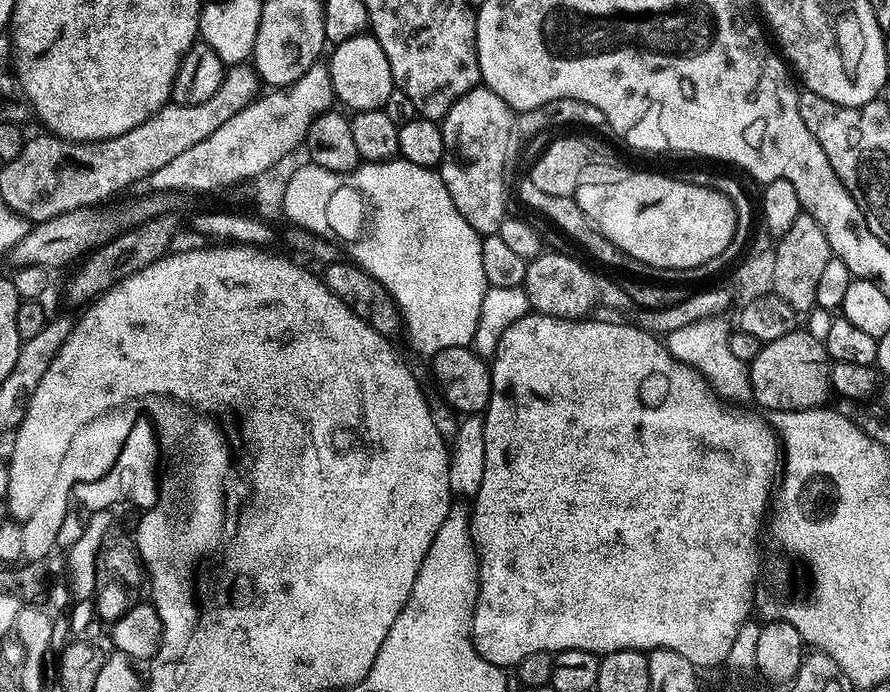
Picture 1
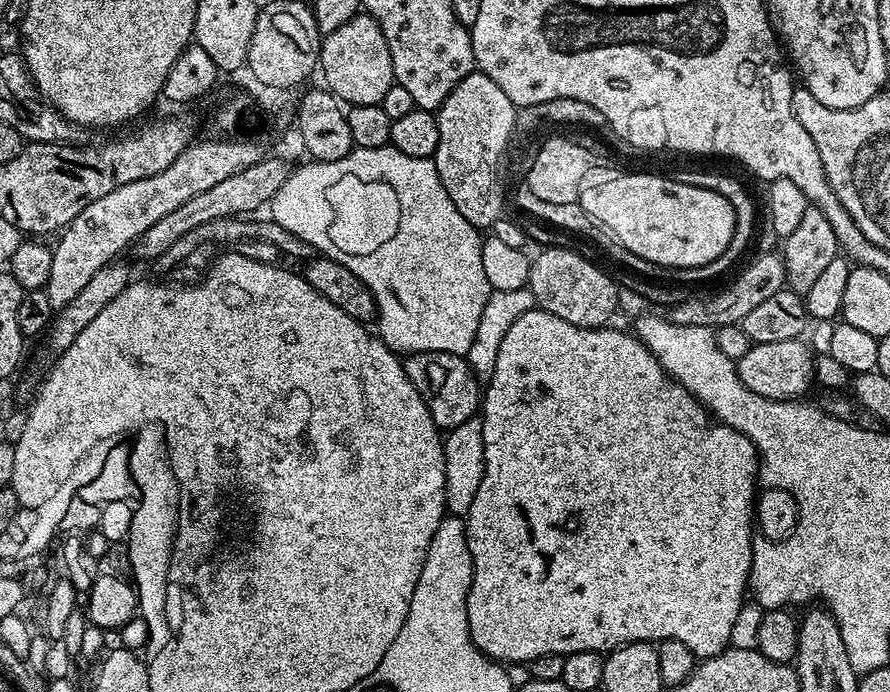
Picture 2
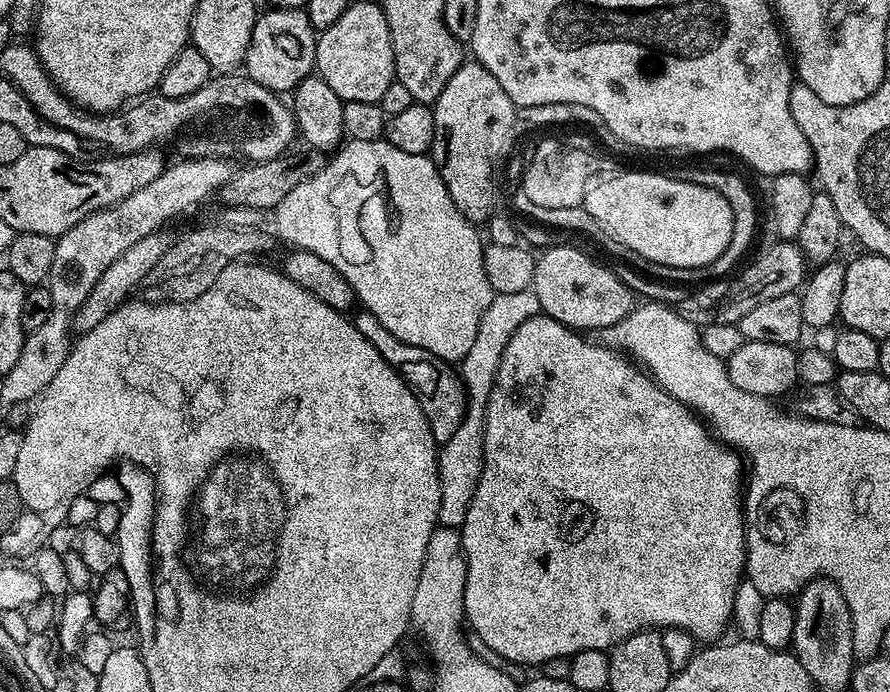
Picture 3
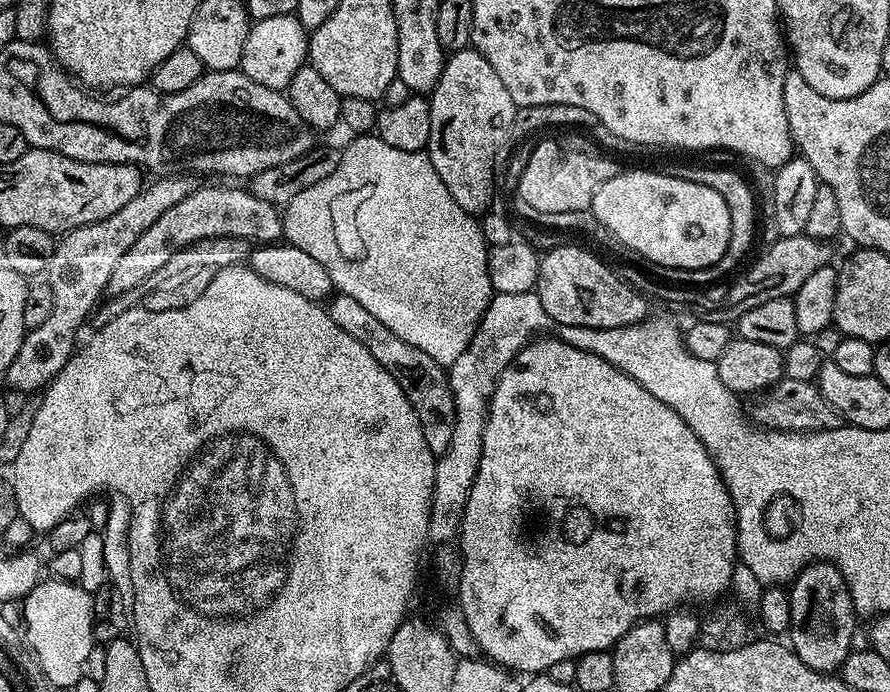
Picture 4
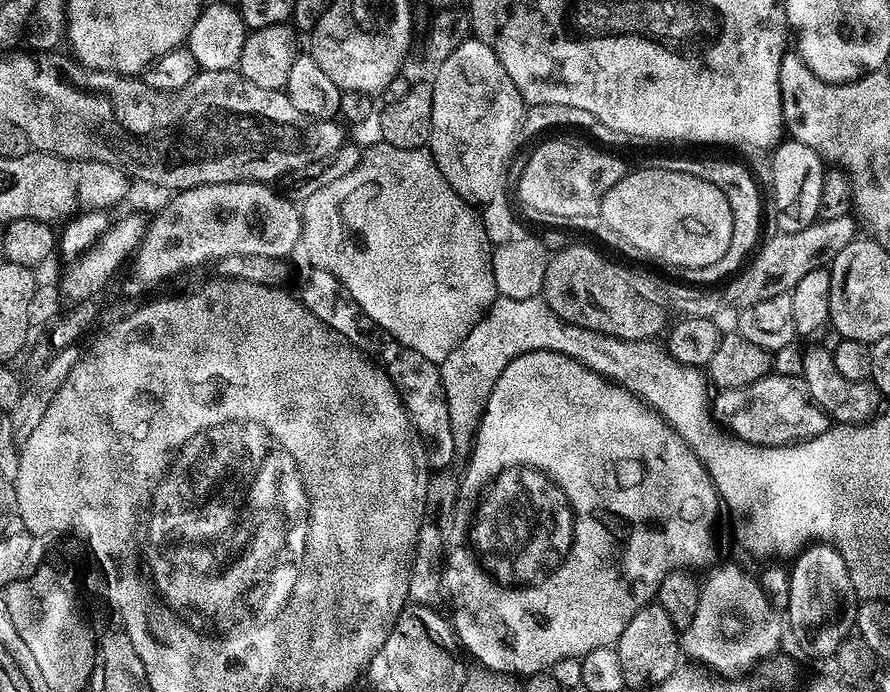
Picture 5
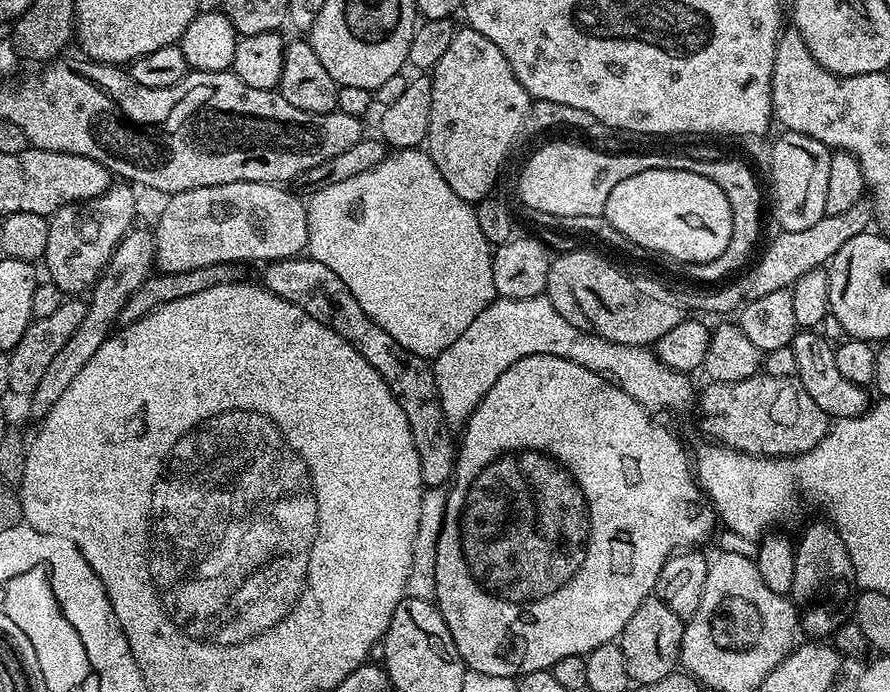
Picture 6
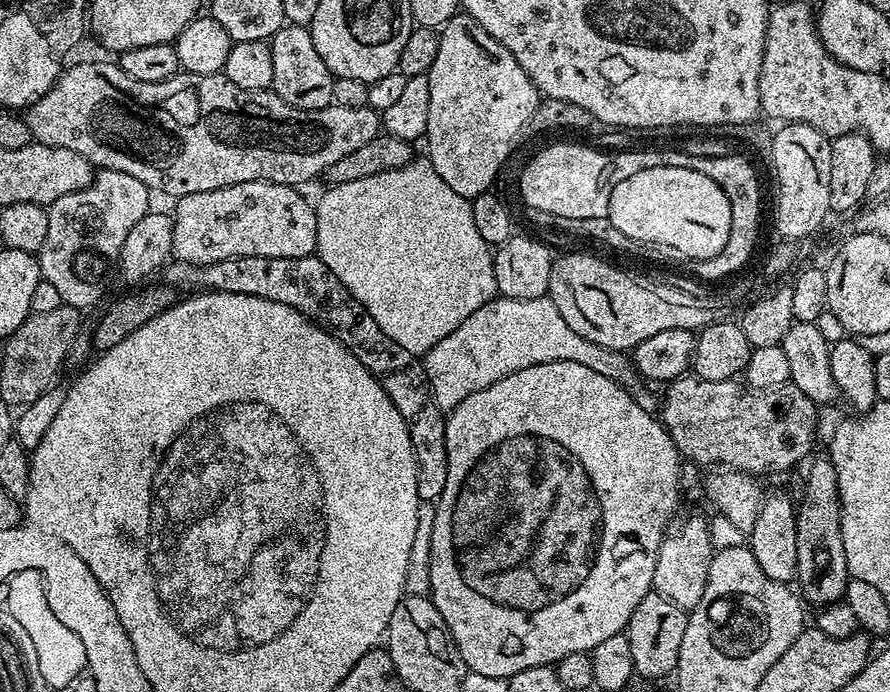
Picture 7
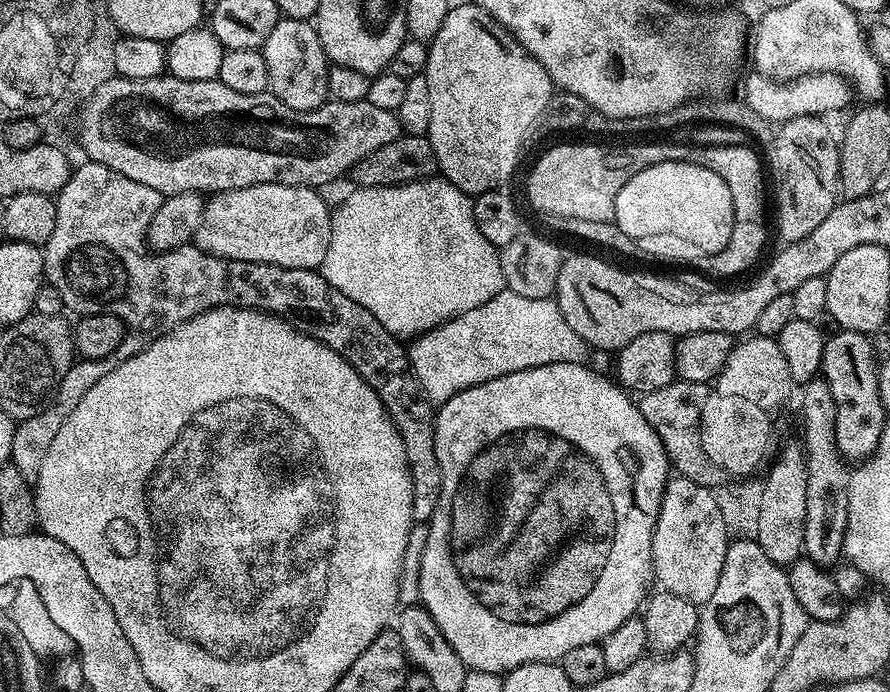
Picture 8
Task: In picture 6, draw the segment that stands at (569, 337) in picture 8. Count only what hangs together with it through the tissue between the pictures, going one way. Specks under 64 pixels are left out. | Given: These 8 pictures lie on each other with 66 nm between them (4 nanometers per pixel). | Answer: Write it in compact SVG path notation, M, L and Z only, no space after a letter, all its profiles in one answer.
M547 295L535 296L529 300L497 298L490 306L486 306L486 310L482 310L482 314L478 314L478 318L474 318L474 322L470 322L470 326L466 326L458 342L446 346L446 350L442 350L442 354L435 357L432 364L438 398L444 411L444 423L453 430L463 429L474 410L482 402L484 395L490 390L490 386L494 386L494 382L498 382L500 375L510 366L514 366L514 362L530 354L550 354L561 356L570 362L578 362L578 366L586 366L586 370L596 372L604 379L611 380L626 394L630 394L634 402L638 402L643 408L649 410L669 408L672 412L680 412L691 400L692 403L694 400L692 384L688 381L691 379L685 373L676 372L670 366L657 360L656 353L651 347L610 342L606 338L596 336L593 332L587 332L578 326L570 326L570 322L566 322L566 318L562 318L562 314L554 310Z

